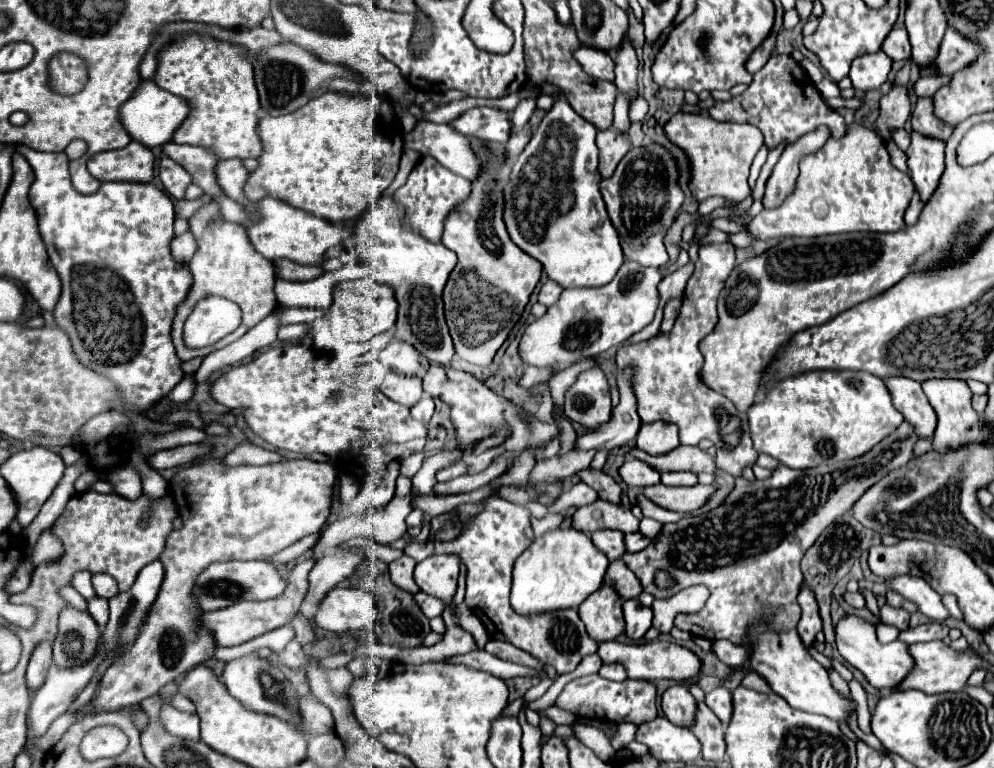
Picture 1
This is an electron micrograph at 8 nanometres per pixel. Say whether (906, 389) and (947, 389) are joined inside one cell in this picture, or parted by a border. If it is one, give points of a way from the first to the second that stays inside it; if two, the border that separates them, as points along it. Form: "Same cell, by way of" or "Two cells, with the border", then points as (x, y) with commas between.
Two cells, with the border (921, 383), (924, 394), (926, 394), (932, 408), (934, 408), (934, 412), (937, 414), (937, 426), (933, 437)

